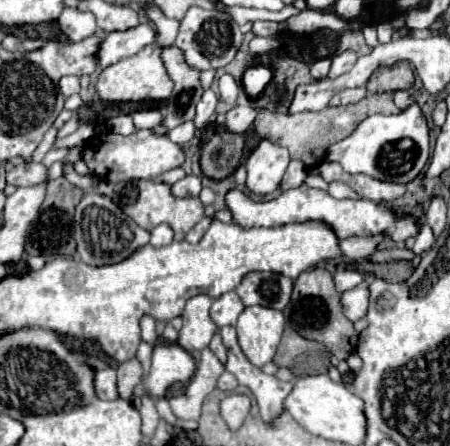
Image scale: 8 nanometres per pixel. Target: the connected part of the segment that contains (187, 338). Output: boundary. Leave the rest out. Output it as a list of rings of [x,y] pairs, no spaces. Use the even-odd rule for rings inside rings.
[[[196,295],[186,301],[186,307],[182,311],[184,327],[180,329],[180,339],[178,343],[186,351],[202,351],[204,347],[210,345],[210,339],[218,331],[214,321],[210,319],[208,311],[212,305],[212,297],[208,295]]]

